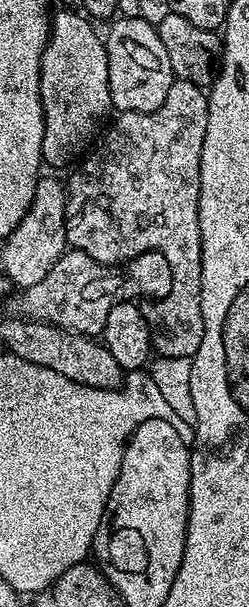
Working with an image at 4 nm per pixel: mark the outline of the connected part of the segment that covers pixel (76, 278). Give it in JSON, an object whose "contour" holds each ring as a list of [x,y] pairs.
{"contour":[[[68,248],[67,252],[53,263],[49,275],[35,283],[33,287],[22,290],[18,295],[16,312],[27,320],[47,321],[51,325],[59,325],[63,329],[71,329],[75,333],[84,333],[86,337],[98,338],[105,327],[105,319],[109,311],[122,301],[142,299],[158,299],[169,295],[173,287],[173,271],[169,263],[160,253],[142,253],[122,265],[102,265],[97,259],[85,255],[80,249]]]}

